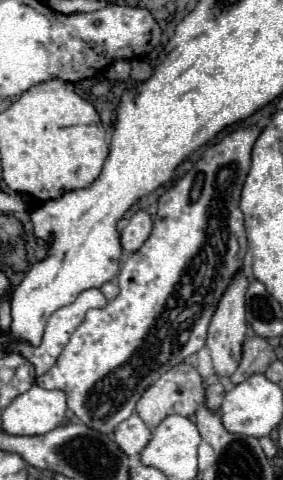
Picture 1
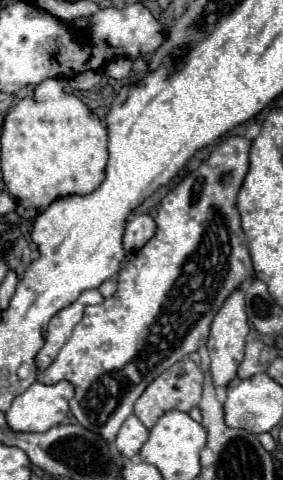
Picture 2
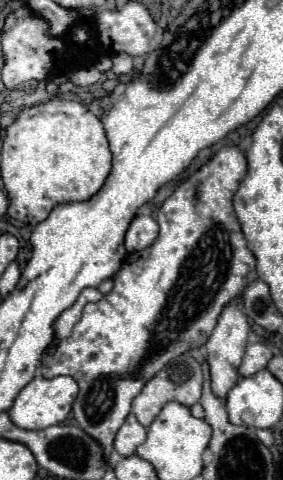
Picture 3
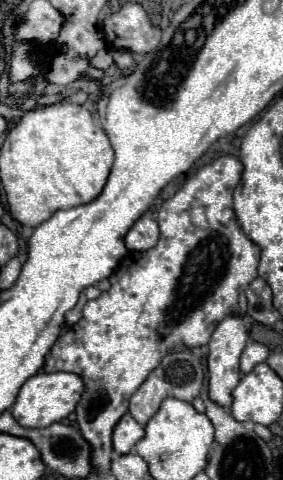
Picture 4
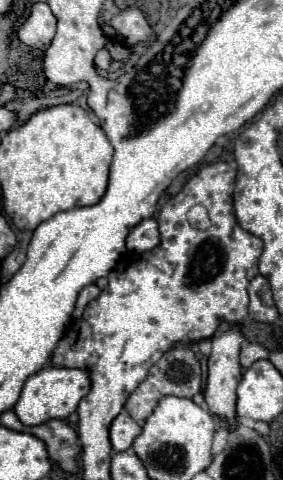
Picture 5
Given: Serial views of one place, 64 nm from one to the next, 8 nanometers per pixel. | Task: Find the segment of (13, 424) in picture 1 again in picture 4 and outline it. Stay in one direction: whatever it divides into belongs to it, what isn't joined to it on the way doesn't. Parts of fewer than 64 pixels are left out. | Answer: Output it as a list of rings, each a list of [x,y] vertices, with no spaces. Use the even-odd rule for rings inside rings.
[[[68,372],[36,374],[28,378],[20,388],[18,398],[12,406],[12,416],[24,428],[44,428],[48,424],[64,420],[70,412],[74,412],[82,392],[84,392],[84,382],[76,374],[68,374]]]

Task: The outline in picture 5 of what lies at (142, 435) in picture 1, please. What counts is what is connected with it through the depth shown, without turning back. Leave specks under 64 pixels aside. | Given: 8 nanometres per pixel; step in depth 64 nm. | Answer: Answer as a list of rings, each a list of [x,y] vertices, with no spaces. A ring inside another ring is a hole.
[[[122,410],[116,416],[116,420],[112,422],[112,426],[110,426],[110,442],[112,442],[112,448],[116,452],[126,452],[132,446],[134,438],[140,432],[142,432],[142,428],[128,416],[126,410]]]

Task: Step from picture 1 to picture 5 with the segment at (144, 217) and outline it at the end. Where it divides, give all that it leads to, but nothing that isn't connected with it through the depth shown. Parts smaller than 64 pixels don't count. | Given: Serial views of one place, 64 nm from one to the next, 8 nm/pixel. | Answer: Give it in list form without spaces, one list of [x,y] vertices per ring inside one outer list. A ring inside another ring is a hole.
[[[146,218],[132,228],[126,238],[126,248],[134,252],[148,252],[160,244],[158,222],[154,218]]]

